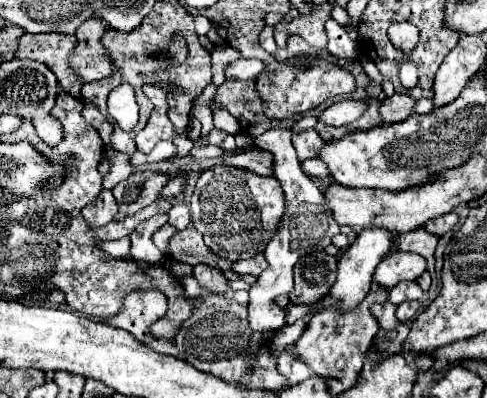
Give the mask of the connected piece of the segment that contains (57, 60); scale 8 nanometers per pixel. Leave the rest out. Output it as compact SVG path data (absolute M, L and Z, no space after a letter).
M24 33L20 37L16 57L34 59L48 65L58 77L64 91L80 97L82 83L76 81L76 77L72 77L72 71L68 65L68 51L72 49L74 43L76 43L76 37L66 33L38 33L38 35Z

